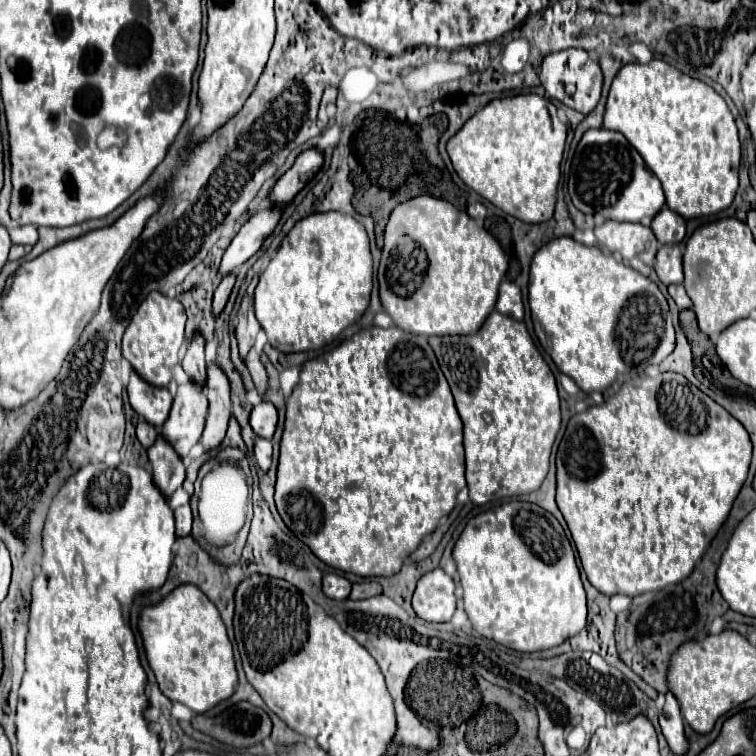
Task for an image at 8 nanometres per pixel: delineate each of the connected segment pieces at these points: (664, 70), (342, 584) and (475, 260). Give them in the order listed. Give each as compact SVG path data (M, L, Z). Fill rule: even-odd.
M663 60L625 64L611 82L603 128L621 132L631 142L631 146L645 158L647 168L661 180L667 206L683 218L717 214L731 206L739 186L737 174L741 162L741 144L733 114L729 112L725 100L709 84L679 72Z
M327 574L323 576L323 594L327 594L327 598L335 598L335 600L345 600L351 592L351 582L339 574Z
M419 196L393 208L385 226L377 280L381 304L397 328L425 336L477 332L489 312L495 308L499 282L505 272L507 258L499 242L483 226L479 226L473 218L457 210L447 200Z

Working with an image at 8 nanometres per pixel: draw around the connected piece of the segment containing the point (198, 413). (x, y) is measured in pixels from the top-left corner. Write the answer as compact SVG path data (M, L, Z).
M193 382L179 384L171 414L161 428L163 438L179 450L179 458L187 458L189 450L199 442L207 416L207 398L203 388Z

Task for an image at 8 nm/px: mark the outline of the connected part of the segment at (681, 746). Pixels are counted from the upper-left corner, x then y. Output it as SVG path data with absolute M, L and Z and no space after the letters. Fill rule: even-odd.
M667 692L667 702L663 706L663 712L659 716L659 724L663 730L663 736L667 738L667 744L673 754L685 754L689 744L685 740L683 732L683 716L679 712L679 704L671 692Z

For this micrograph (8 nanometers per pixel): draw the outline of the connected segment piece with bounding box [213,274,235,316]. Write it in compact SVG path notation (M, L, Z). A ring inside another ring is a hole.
M229 274L229 276L225 276L223 282L217 286L215 296L213 296L213 314L215 314L215 316L219 316L219 314L223 312L225 304L227 304L227 298L229 298L229 294L231 294L233 284L235 284L235 276Z

